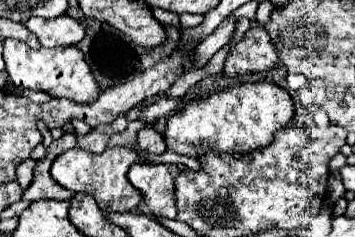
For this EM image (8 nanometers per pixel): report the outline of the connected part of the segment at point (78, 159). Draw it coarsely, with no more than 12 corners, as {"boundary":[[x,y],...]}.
{"boundary":[[72,148],[50,174],[72,192],[92,194],[108,212],[140,204],[128,180],[138,154]]}

